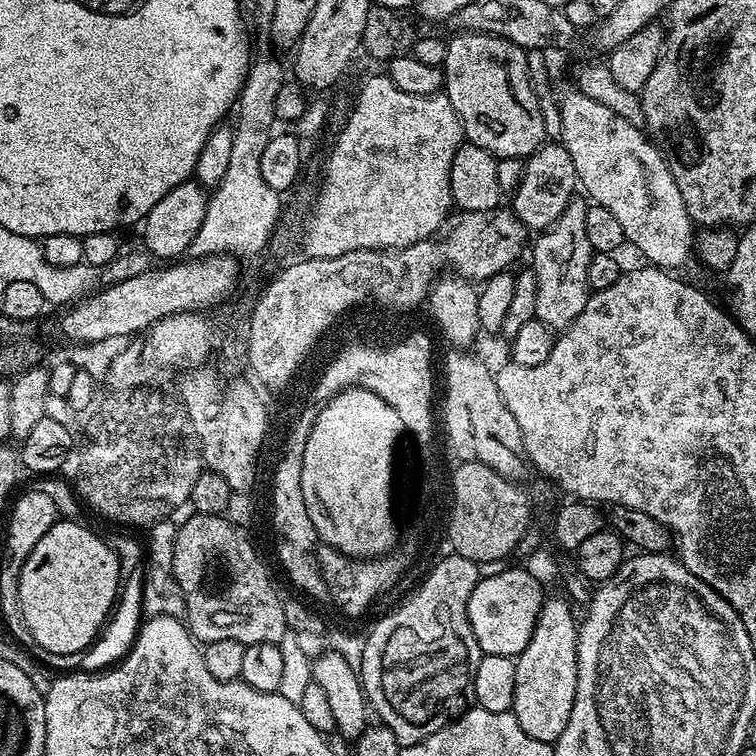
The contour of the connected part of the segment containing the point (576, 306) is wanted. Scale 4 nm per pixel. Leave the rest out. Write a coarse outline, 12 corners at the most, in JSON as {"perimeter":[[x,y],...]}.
{"perimeter":[[588,204],[530,244],[535,319],[567,330],[590,295]]}

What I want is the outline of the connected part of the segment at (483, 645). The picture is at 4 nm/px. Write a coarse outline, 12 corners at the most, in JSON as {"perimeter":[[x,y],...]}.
{"perimeter":[[512,566],[485,575],[468,621],[485,656],[519,656],[544,588]]}

